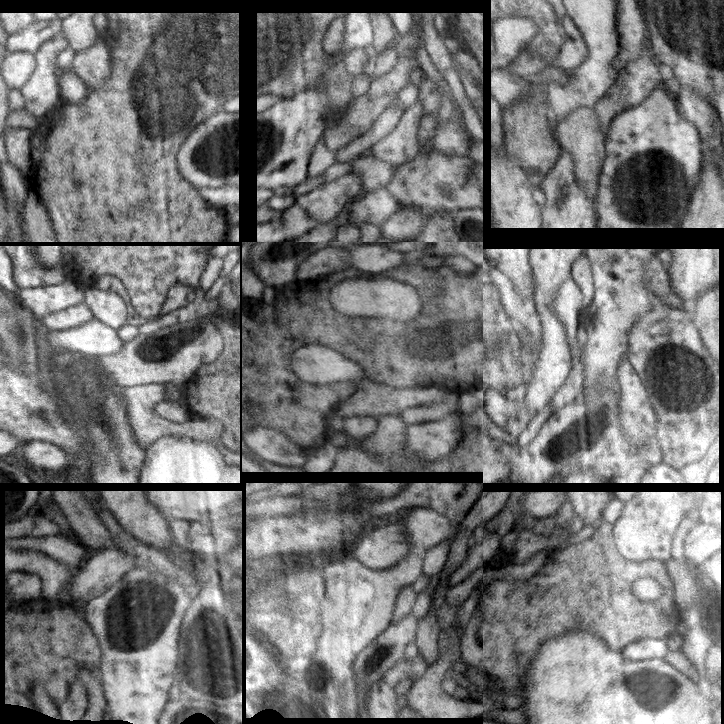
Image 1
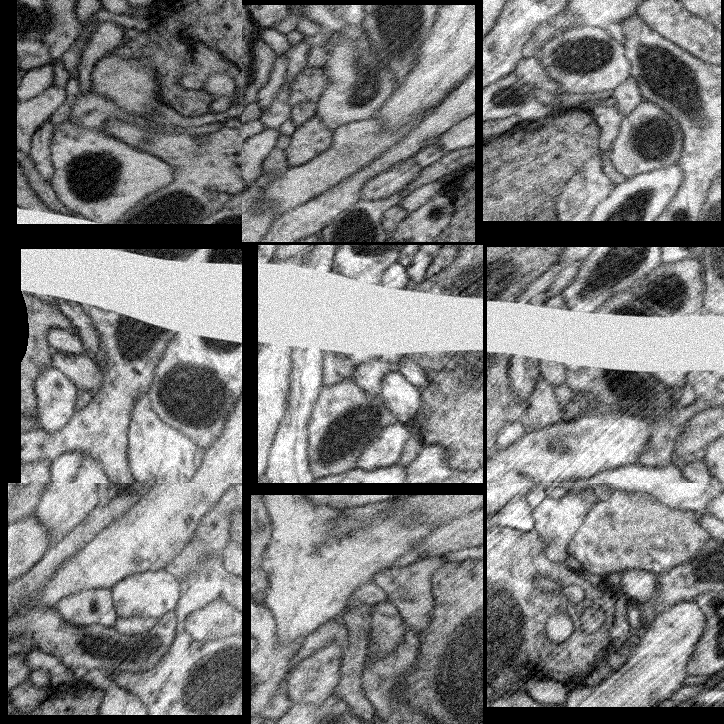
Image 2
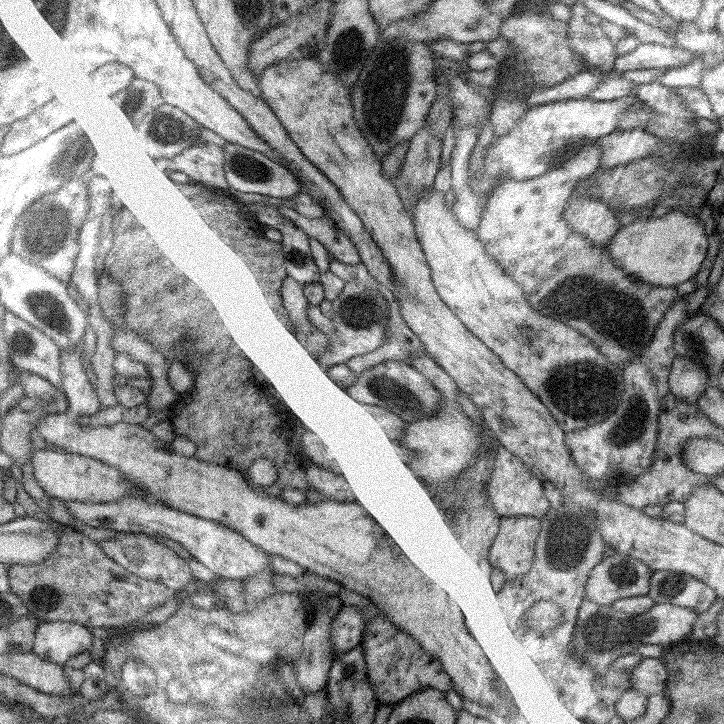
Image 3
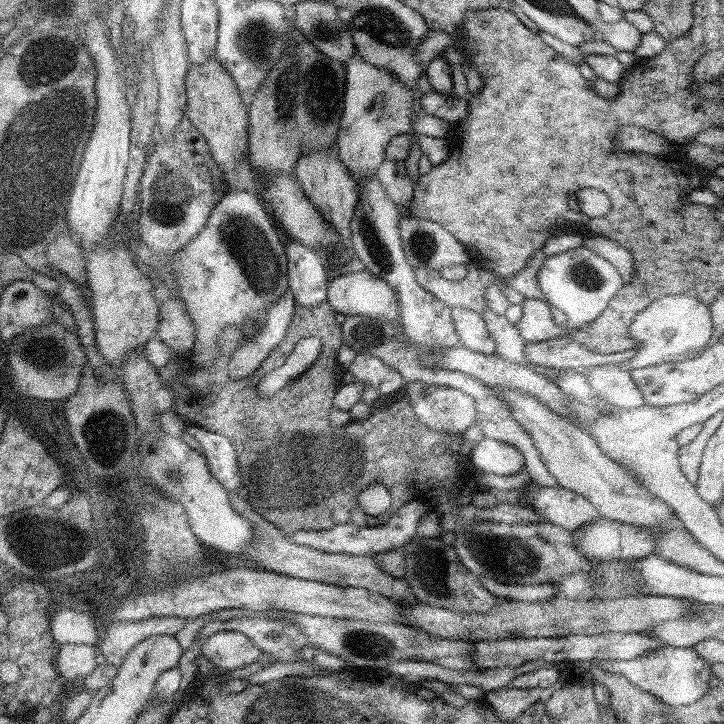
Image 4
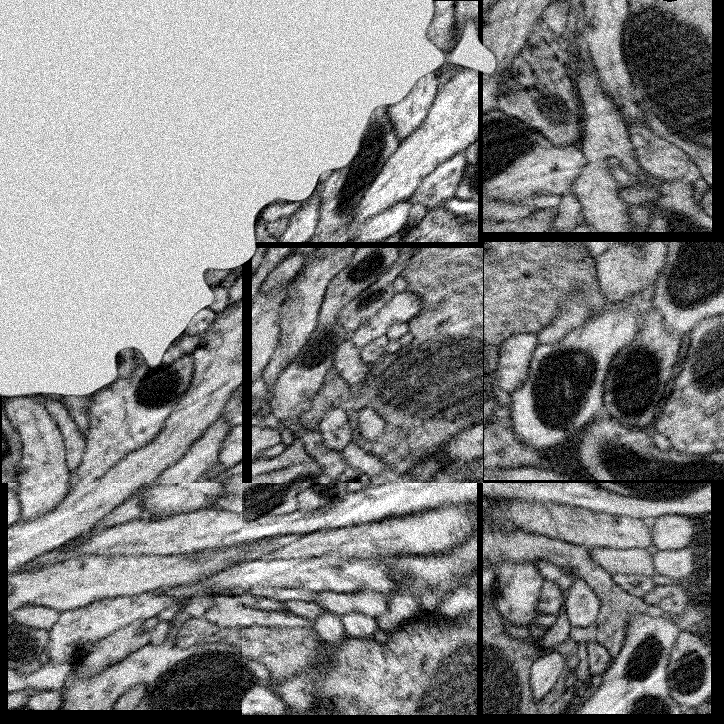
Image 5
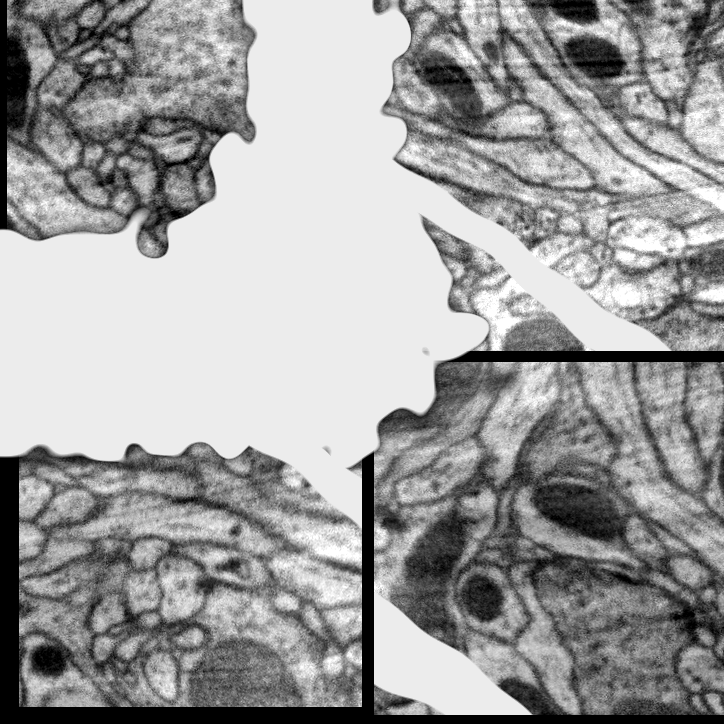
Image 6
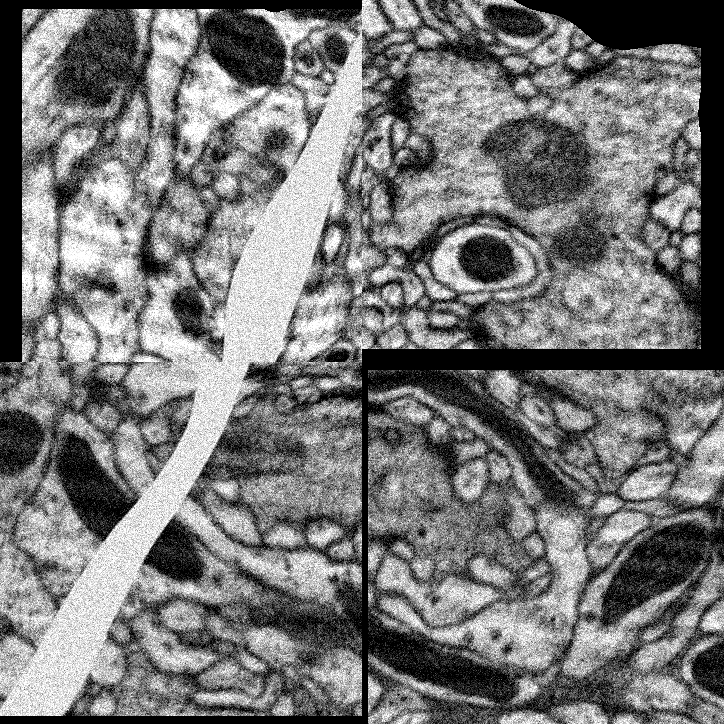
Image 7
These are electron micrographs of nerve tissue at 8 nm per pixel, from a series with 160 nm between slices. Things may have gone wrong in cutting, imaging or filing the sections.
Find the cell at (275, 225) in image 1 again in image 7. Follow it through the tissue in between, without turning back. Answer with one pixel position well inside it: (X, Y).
(418, 328)

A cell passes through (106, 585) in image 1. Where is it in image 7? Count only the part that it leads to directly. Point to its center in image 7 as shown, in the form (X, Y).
(591, 719)

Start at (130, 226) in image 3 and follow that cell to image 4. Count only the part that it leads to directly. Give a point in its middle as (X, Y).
(298, 473)

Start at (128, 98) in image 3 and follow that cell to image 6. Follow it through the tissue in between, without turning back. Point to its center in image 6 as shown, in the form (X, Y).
(411, 588)

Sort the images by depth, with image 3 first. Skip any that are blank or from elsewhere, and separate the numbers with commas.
3, 2, 6, 5, 4, 7, 1

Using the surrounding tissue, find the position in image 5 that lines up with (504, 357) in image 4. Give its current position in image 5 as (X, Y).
(227, 332)

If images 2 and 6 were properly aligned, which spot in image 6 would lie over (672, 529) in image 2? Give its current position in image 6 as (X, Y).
(61, 569)

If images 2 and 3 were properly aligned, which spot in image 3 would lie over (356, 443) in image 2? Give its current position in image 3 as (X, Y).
(413, 421)

